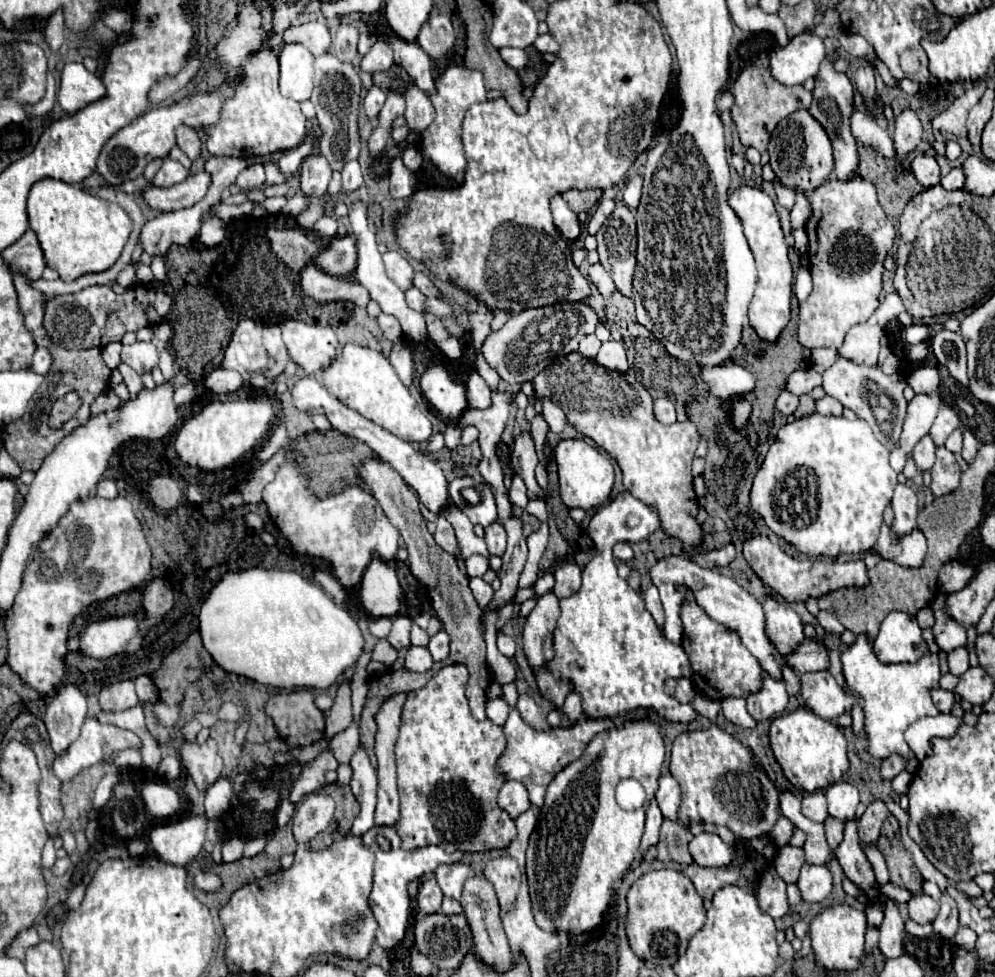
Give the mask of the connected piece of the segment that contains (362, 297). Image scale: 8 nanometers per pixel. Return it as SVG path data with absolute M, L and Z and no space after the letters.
M312 263L302 269L300 285L302 291L318 303L352 301L360 307L366 307L370 301L368 291L358 283L356 277L332 277Z

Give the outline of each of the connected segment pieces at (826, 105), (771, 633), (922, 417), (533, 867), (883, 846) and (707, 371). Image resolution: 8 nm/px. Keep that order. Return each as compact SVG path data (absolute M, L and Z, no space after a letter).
M824 59L824 63L820 65L820 71L816 75L814 101L812 101L812 107L808 111L826 129L826 133L828 133L828 137L832 141L832 147L834 147L834 165L836 165L834 173L836 173L836 177L840 181L850 181L852 177L856 177L858 165L860 165L858 149L856 149L856 139L854 139L854 135L850 131L850 115L852 115L852 103L854 103L852 97L854 97L854 91L852 91L850 79L844 73L834 71L830 59Z
M764 597L764 615L766 615L766 635L774 643L774 647L786 655L804 639L800 617L788 607L778 603L774 597Z
M916 395L910 403L908 403L908 411L906 411L906 419L902 425L902 435L900 441L896 443L894 449L890 449L890 465L894 471L902 471L910 451L914 449L914 445L928 435L938 409L942 405L940 395Z
M638 719L626 723L614 733L598 733L580 759L564 767L548 785L542 815L530 835L526 851L526 875L530 887L530 901L534 911L534 921L544 931L566 931L566 933L588 933L596 929L614 901L616 883L622 881L624 873L634 861L634 853L640 847L640 837L644 833L644 807L636 811L624 811L616 799L614 789L622 779L636 779L646 789L648 799L654 797L658 787L658 777L664 761L664 743L660 729L650 719Z
M892 815L884 821L878 849L888 863L890 881L902 889L908 889L910 893L920 893L922 875L920 871L916 871L916 865L912 863L912 855L908 855L908 851L900 843L900 829Z
M732 361L714 367L700 367L700 377L708 385L710 393L722 401L746 395L756 385L756 377L746 367Z

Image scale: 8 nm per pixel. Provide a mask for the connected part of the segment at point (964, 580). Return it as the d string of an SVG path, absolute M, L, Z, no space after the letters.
M952 561L952 563L946 563L940 571L940 589L942 593L956 593L960 589L964 589L968 585L968 581L972 579L974 575L974 569L970 565L964 565L964 563L958 563L958 561Z

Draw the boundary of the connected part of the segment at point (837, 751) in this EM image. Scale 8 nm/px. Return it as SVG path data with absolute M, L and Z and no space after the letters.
M804 707L784 717L776 717L771 722L768 737L778 765L796 789L826 789L832 783L840 781L842 775L848 771L844 733L832 721L826 721Z

